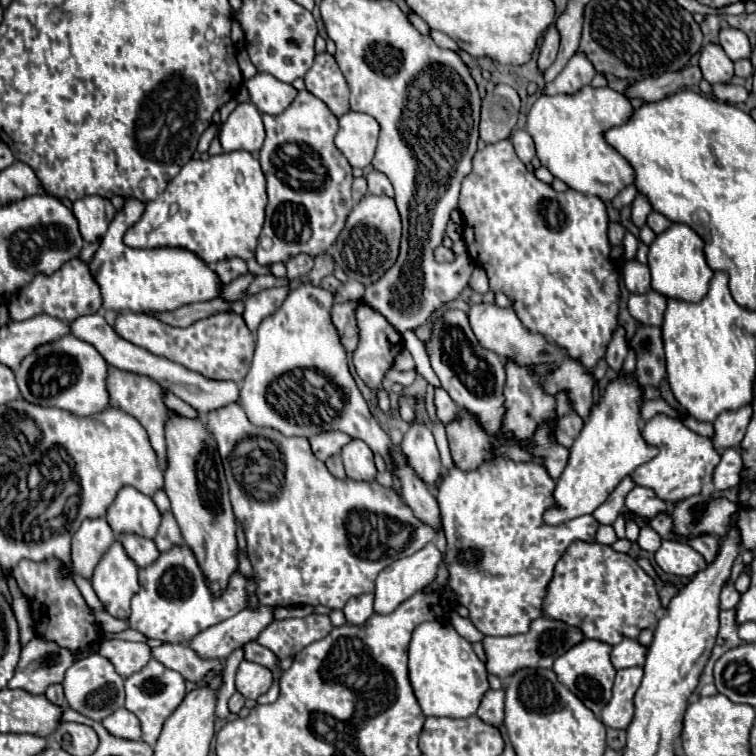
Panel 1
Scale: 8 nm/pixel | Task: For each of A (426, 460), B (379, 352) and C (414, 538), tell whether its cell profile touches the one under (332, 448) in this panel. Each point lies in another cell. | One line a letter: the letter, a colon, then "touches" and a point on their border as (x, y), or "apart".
A: apart
B: apart
C: touches (313, 452)

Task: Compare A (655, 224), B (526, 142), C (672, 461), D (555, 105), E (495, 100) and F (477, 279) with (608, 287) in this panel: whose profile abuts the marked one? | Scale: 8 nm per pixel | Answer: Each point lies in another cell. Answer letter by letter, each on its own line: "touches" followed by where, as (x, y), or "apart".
A: apart
B: touches (515, 151)
C: apart
D: touches (588, 194)
E: touches (498, 140)
F: touches (486, 274)

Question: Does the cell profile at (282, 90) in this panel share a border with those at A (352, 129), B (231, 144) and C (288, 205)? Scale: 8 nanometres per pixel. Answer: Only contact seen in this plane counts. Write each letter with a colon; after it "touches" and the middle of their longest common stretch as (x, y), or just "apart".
A: apart
B: touches (257, 108)
C: touches (285, 109)

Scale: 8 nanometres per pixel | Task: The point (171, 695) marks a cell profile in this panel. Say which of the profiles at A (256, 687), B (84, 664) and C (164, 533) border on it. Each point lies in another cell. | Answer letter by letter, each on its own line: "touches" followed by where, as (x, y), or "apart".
A: apart
B: touches (123, 693)
C: apart

